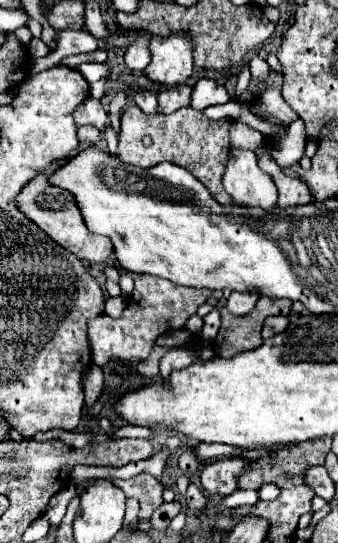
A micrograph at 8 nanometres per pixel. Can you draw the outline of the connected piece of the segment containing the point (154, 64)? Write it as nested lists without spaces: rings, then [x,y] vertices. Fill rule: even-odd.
[[[174,32],[168,38],[154,36],[150,40],[152,62],[146,66],[146,76],[164,86],[184,84],[194,70],[194,40],[188,32]]]

